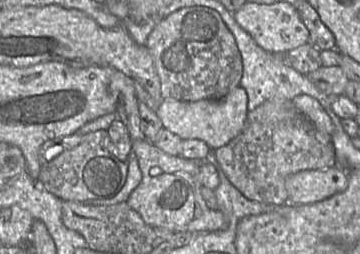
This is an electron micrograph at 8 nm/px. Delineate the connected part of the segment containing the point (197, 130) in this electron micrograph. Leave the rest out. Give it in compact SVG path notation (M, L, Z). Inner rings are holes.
M237 86L221 99L184 101L164 98L156 113L163 127L178 135L182 140L200 139L214 150L226 145L242 131L248 114L247 102L245 89Z

